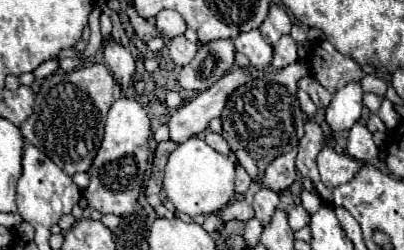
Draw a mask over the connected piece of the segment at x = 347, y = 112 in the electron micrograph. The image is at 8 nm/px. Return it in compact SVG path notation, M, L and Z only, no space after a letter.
M347 83L345 87L341 87L333 95L329 107L325 109L327 125L333 131L349 131L361 117L361 107L363 107L361 99L363 99L363 91L359 83Z

